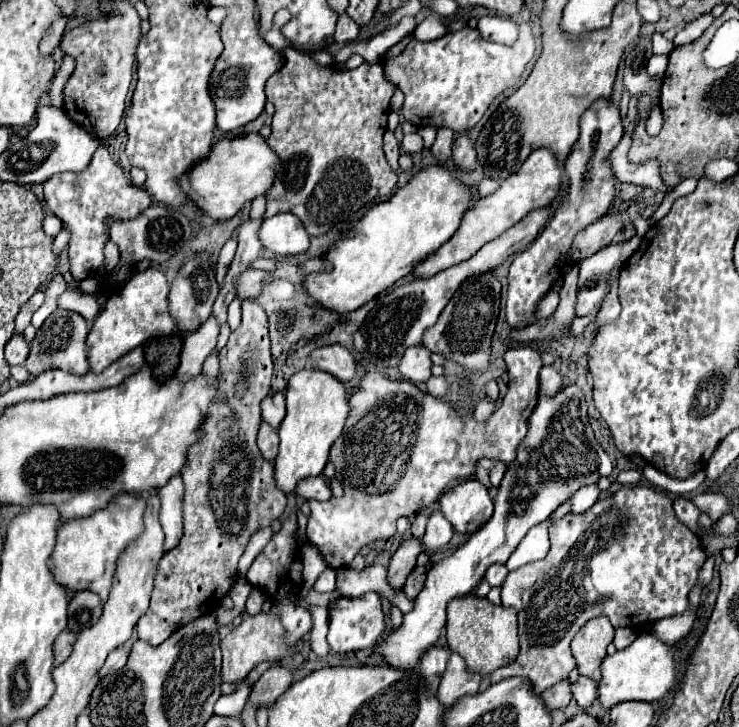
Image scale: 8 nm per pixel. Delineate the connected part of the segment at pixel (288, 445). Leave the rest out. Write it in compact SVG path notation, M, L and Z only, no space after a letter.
M300 370L290 378L286 386L286 418L280 426L280 450L274 460L276 486L282 492L294 492L298 480L322 474L328 452L340 436L348 414L348 394L338 378L322 370Z

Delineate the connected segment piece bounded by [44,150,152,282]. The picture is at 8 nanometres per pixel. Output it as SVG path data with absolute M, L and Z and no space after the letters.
M96 152L88 168L80 174L66 174L66 176L52 176L44 182L44 200L52 214L56 214L62 222L68 224L72 238L70 238L70 274L74 282L82 282L94 276L104 266L104 218L116 216L120 220L132 220L140 216L152 200L148 198L146 190L134 188L126 178L124 170L118 162L108 156L108 152Z

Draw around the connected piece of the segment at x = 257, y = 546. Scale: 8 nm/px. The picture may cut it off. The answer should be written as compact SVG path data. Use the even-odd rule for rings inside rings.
M270 527L260 528L257 532L255 532L245 551L244 554L240 557L238 562L238 575L246 576L249 567L252 562L258 556L258 554L264 549L267 543L271 540L272 530Z

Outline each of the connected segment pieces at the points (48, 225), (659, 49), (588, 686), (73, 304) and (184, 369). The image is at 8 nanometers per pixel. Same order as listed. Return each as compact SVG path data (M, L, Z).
M46 216L44 219L44 232L46 232L48 236L54 238L54 236L60 232L60 228L62 228L62 222L60 222L56 216Z
M662 34L652 36L652 54L668 54L674 50L674 44L666 40Z
M580 676L578 682L572 684L572 694L574 694L580 708L588 708L598 698L596 692L598 692L598 682L590 680L586 676Z
M64 292L64 294L58 298L58 308L78 312L78 314L82 314L90 324L94 322L94 318L96 318L98 312L100 312L96 298L90 296L90 294L82 294L82 292Z
M210 316L196 330L192 330L190 334L184 336L184 348L180 354L180 366L176 370L176 376L186 380L202 370L202 362L216 348L218 330L220 330L218 320L214 320L214 316Z

